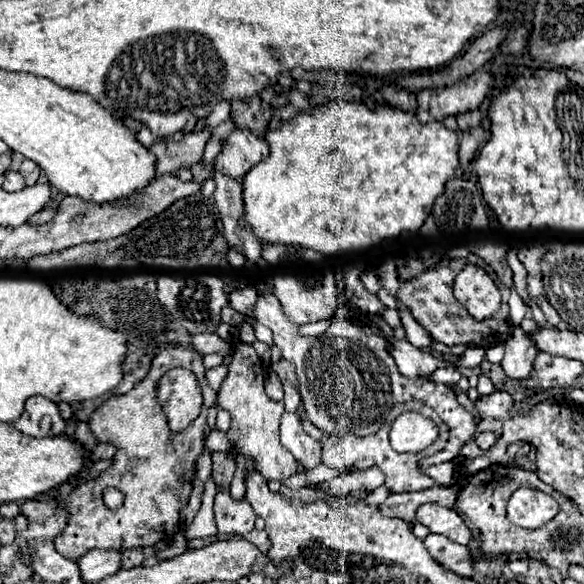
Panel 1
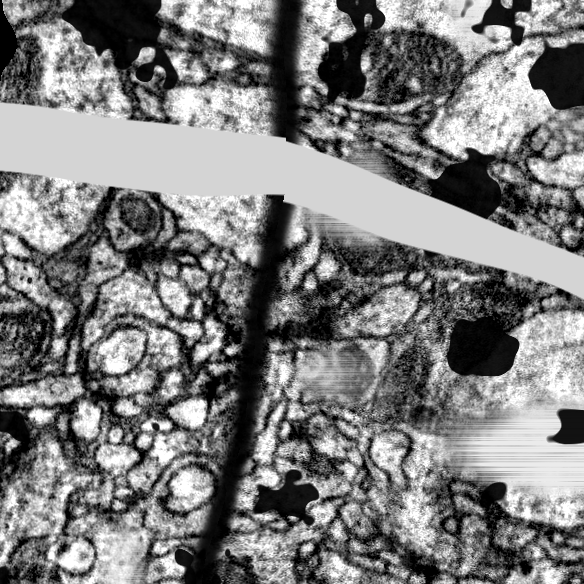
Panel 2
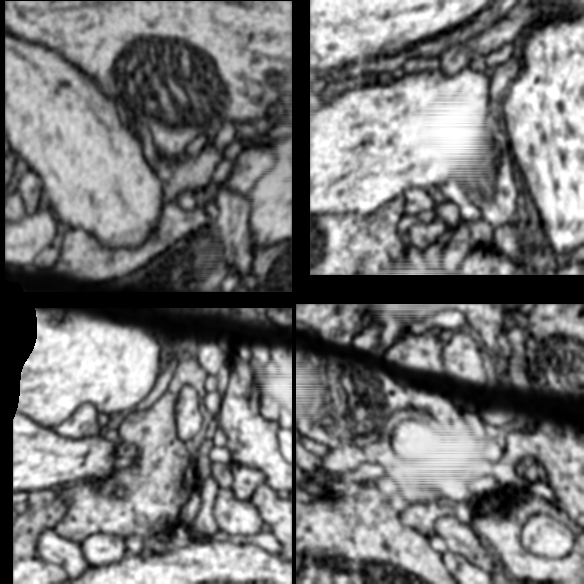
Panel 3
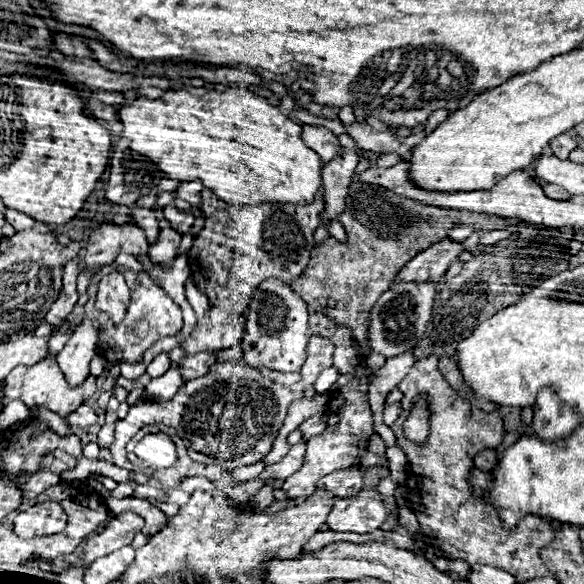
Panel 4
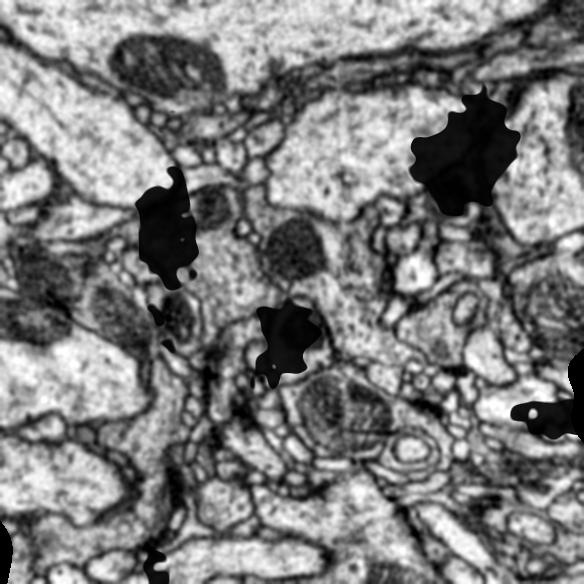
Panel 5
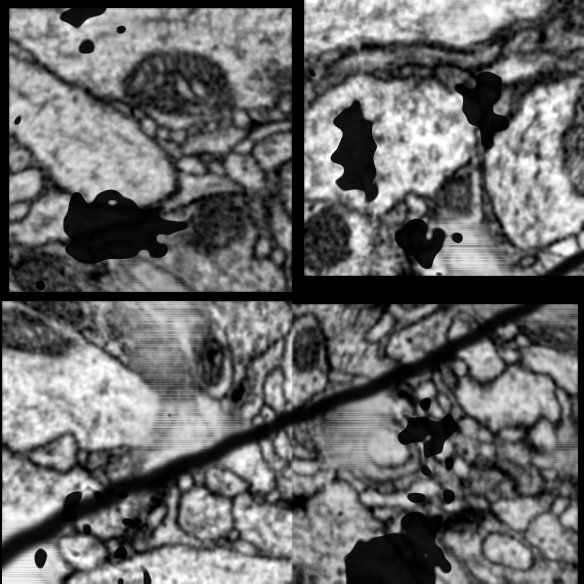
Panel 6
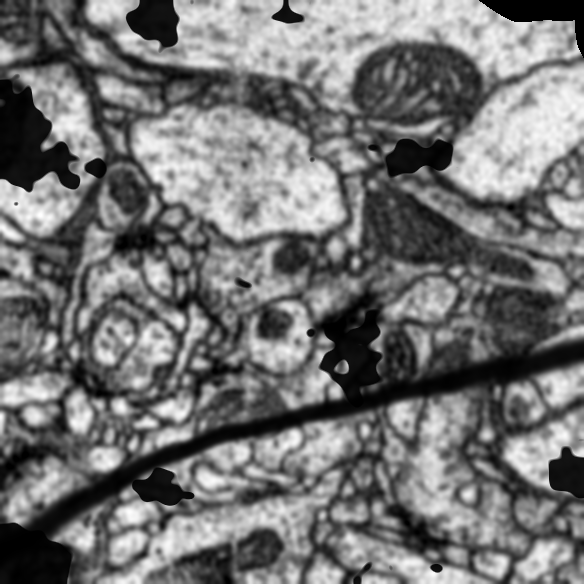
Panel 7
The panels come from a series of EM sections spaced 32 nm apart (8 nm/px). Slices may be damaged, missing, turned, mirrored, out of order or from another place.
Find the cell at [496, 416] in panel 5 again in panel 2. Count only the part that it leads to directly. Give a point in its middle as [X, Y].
[39, 417]

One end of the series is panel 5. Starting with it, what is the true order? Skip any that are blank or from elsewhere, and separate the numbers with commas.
5, 6, 4, 3, 1, 7, 2

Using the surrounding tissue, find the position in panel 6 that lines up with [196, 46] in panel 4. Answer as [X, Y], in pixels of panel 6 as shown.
[409, 29]

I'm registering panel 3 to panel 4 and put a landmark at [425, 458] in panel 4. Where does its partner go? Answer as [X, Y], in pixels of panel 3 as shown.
[179, 449]

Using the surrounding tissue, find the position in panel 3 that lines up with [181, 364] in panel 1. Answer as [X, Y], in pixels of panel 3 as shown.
[190, 384]

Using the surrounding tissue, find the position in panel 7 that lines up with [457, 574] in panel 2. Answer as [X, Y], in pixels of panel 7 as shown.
[473, 548]

